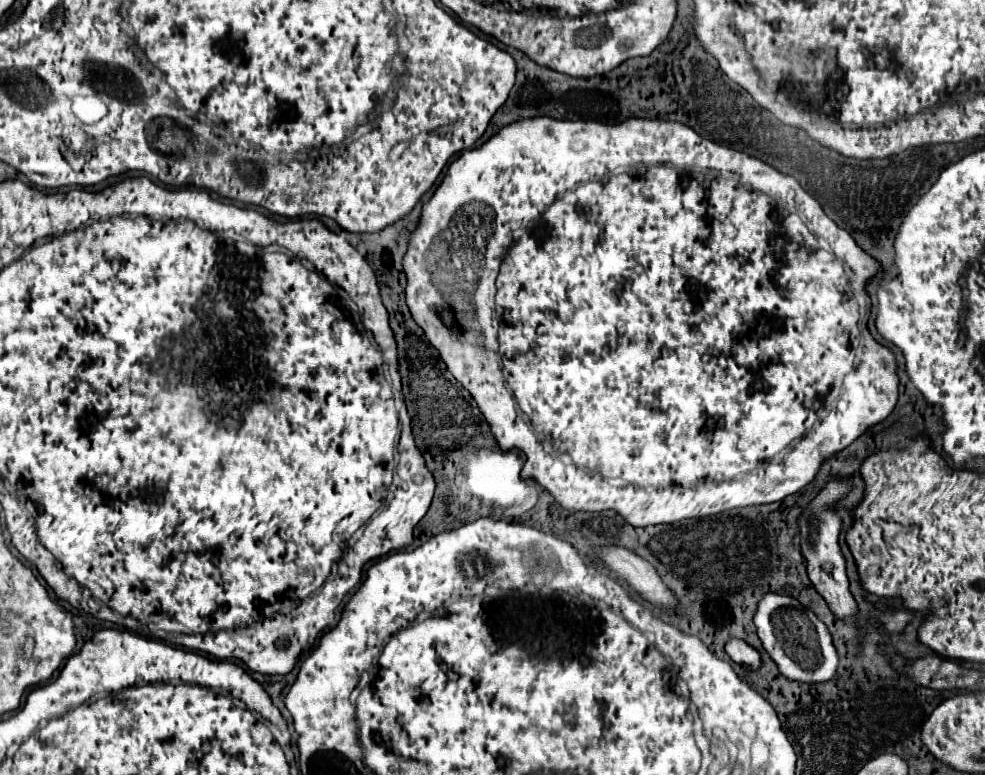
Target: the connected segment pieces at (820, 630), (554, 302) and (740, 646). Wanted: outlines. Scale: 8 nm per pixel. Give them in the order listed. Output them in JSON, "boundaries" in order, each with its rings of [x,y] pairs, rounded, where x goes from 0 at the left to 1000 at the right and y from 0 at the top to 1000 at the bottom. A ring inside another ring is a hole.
{"boundaries":[[[[778,766],[770,779],[765,805],[776,839],[790,857],[796,875],[820,883],[835,883],[849,875],[851,841],[845,831],[845,821],[839,805],[824,787],[818,787],[810,774],[794,766]]],[[[544,150],[544,152],[524,155],[522,160],[512,163],[506,173],[502,173],[502,175],[499,175],[495,183],[491,183],[487,191],[471,194],[471,196],[455,214],[455,222],[453,222],[451,232],[447,235],[447,240],[443,243],[443,248],[439,250],[439,255],[428,266],[428,276],[426,276],[424,292],[416,299],[414,325],[410,328],[408,343],[410,343],[410,351],[412,351],[412,392],[414,392],[416,403],[418,403],[420,415],[430,426],[432,439],[447,454],[447,462],[449,462],[449,467],[453,470],[453,477],[477,506],[477,511],[481,514],[485,529],[487,529],[489,537],[493,539],[493,545],[495,545],[495,550],[497,550],[497,555],[499,555],[499,563],[504,565],[506,575],[508,575],[510,581],[526,578],[526,581],[530,581],[530,583],[534,586],[534,596],[532,596],[532,604],[530,604],[530,619],[542,619],[542,622],[546,622],[546,625],[548,625],[552,632],[556,632],[558,640],[560,640],[571,655],[575,655],[575,658],[583,658],[583,661],[625,658],[625,663],[629,663],[629,666],[634,668],[634,674],[638,674],[640,679],[644,679],[644,681],[654,681],[654,679],[664,679],[664,676],[684,676],[684,674],[690,674],[690,671],[694,671],[694,668],[723,666],[723,663],[729,663],[729,661],[735,661],[735,658],[743,658],[743,655],[755,655],[755,653],[768,653],[768,650],[782,650],[782,648],[794,645],[794,643],[798,643],[800,637],[806,637],[806,635],[810,635],[812,630],[816,630],[818,625],[822,625],[822,622],[826,619],[828,609],[832,606],[832,601],[835,601],[843,588],[847,588],[847,586],[855,583],[857,578],[861,578],[861,575],[863,575],[871,563],[875,563],[883,550],[887,550],[887,547],[899,542],[899,539],[904,537],[904,532],[908,529],[910,516],[912,516],[912,495],[914,495],[914,490],[912,490],[912,483],[910,483],[910,475],[912,475],[910,459],[906,457],[904,449],[899,449],[899,446],[891,444],[889,439],[885,439],[883,431],[881,431],[881,444],[877,446],[875,467],[873,467],[873,472],[868,476],[869,449],[871,449],[871,445],[874,443],[873,432],[875,435],[879,426],[879,419],[877,419],[876,415],[882,410],[884,401],[884,388],[883,382],[880,379],[879,369],[881,369],[883,364],[887,364],[889,359],[893,359],[893,348],[895,348],[893,338],[891,338],[889,333],[885,333],[883,328],[879,328],[877,323],[873,323],[873,317],[867,312],[867,307],[865,307],[859,297],[855,297],[853,292],[849,292],[849,289],[837,276],[835,266],[832,266],[832,263],[830,263],[830,261],[828,261],[804,227],[798,227],[798,225],[790,222],[788,217],[780,214],[778,209],[774,209],[774,206],[770,206],[770,204],[763,204],[763,201],[759,201],[759,199],[755,199],[755,196],[747,196],[747,194],[743,194],[743,191],[735,191],[735,188],[731,188],[731,186],[727,186],[727,183],[723,183],[723,181],[717,181],[717,178],[709,175],[701,163],[690,160],[690,157],[680,157],[680,155],[658,155],[658,152],[638,152],[638,155],[629,157],[629,160],[611,160],[611,157],[593,157],[593,155],[581,157],[581,155],[564,155],[564,152],[558,152],[558,150]],[[532,292],[534,292],[534,297],[530,299],[530,305],[528,305],[526,310],[522,310],[522,312],[518,315],[518,323],[516,323],[516,307],[520,307],[520,299],[522,299],[524,294],[532,294]],[[619,292],[631,292],[629,305],[617,305],[617,297],[615,297],[615,294],[619,294]],[[506,346],[508,346],[508,354],[506,354],[506,359],[504,359],[504,372],[506,372],[506,374],[504,374],[504,390],[508,390],[508,397],[510,397],[510,418],[508,418],[506,428],[508,457],[502,454],[502,452],[495,452],[495,446],[491,444],[491,436],[475,436],[475,441],[471,441],[471,436],[459,436],[459,431],[455,431],[455,421],[451,421],[451,415],[447,415],[447,405],[445,405],[445,392],[449,392],[451,385],[459,385],[459,397],[475,397],[475,405],[479,405],[479,397],[481,397],[481,377],[483,377],[483,372],[485,372],[487,354],[504,354]],[[822,470],[824,470],[824,472],[832,472],[832,477],[810,477],[810,472],[814,472],[814,475],[818,472],[818,475],[820,475]],[[848,495],[854,495],[854,503],[850,511],[849,508],[845,508],[845,501],[847,501]],[[776,594],[794,594],[794,596],[790,596],[790,599],[792,599],[792,601],[790,601],[792,606],[790,606],[790,609],[780,609],[778,601],[774,599]]],[[[747,823],[739,826],[739,831],[737,831],[737,844],[743,849],[743,854],[747,854],[747,857],[751,857],[751,859],[757,859],[759,865],[770,865],[772,857],[774,857],[770,839],[763,836],[763,834],[759,834],[759,831],[753,828],[753,826],[747,826]]]]}

